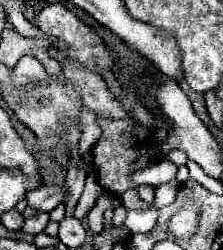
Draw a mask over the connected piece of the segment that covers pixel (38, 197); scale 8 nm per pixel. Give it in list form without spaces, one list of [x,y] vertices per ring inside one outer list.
[[[39,186],[27,192],[27,204],[37,212],[51,212],[63,200],[65,200],[65,190],[57,186]]]

